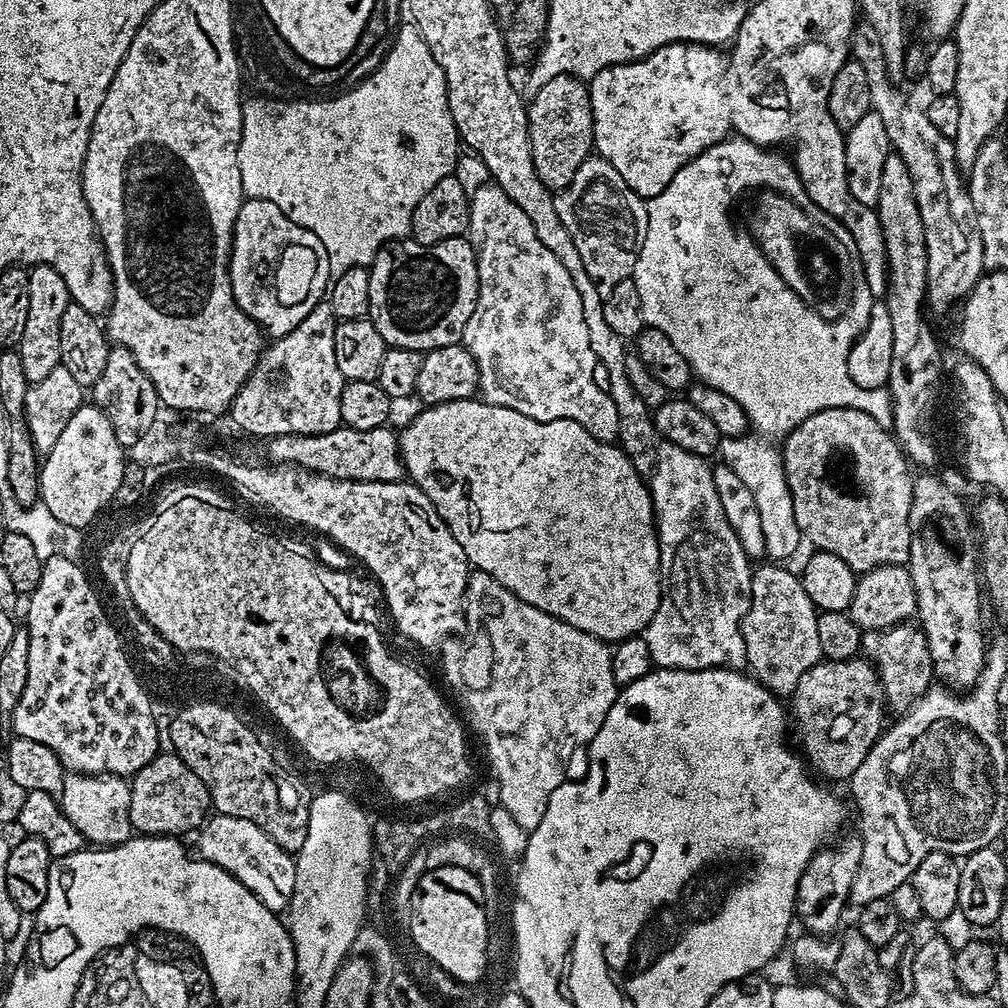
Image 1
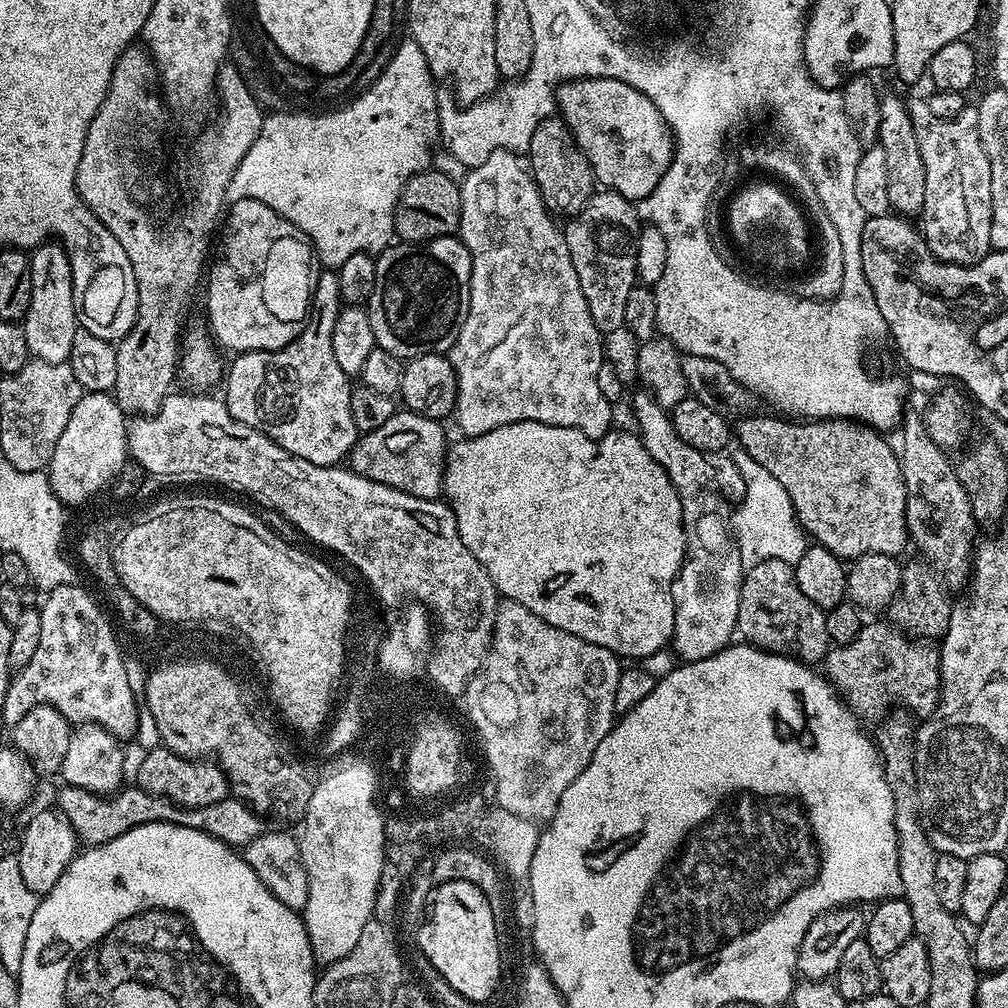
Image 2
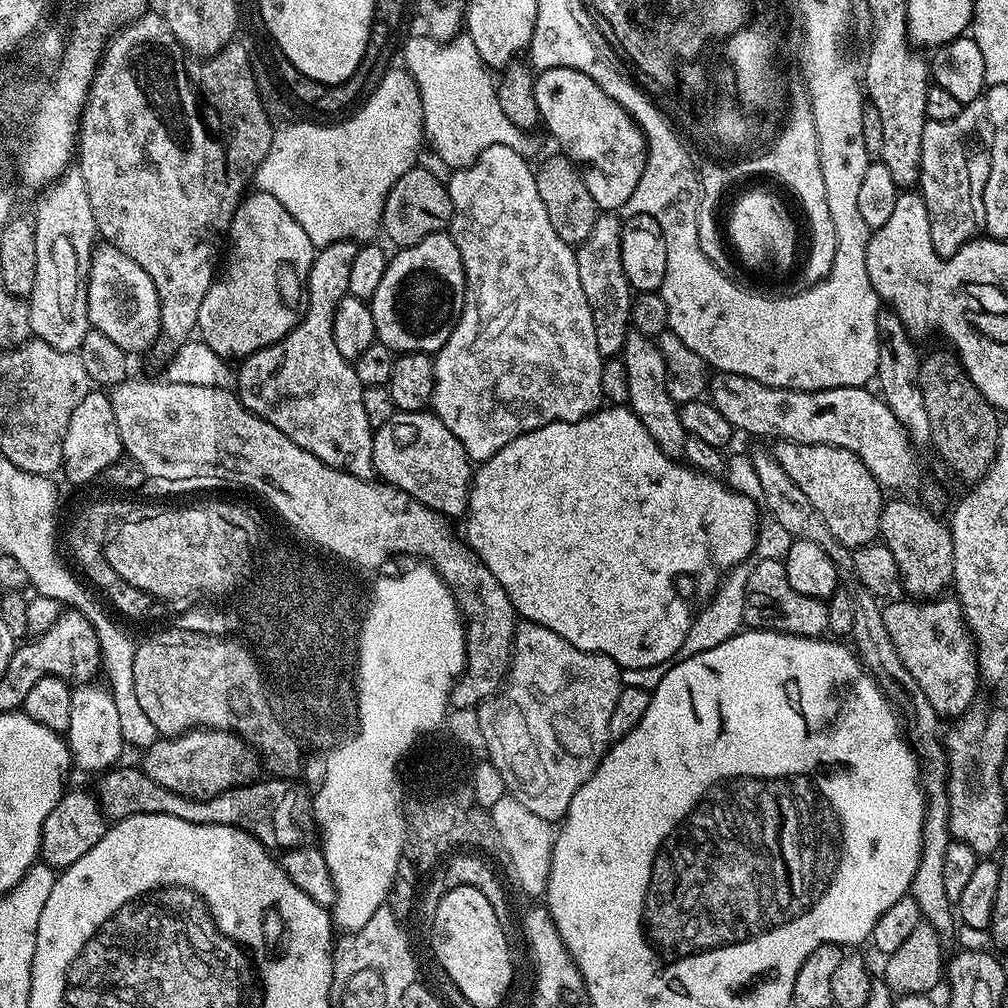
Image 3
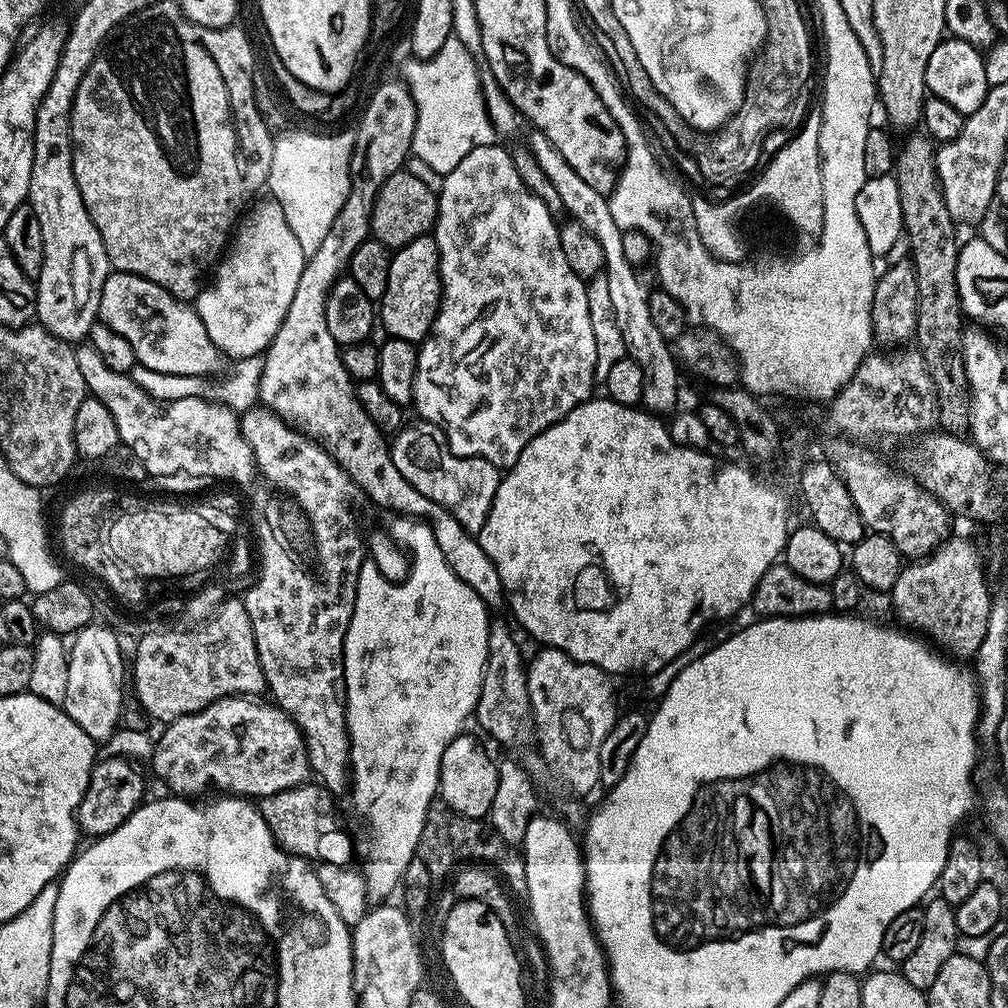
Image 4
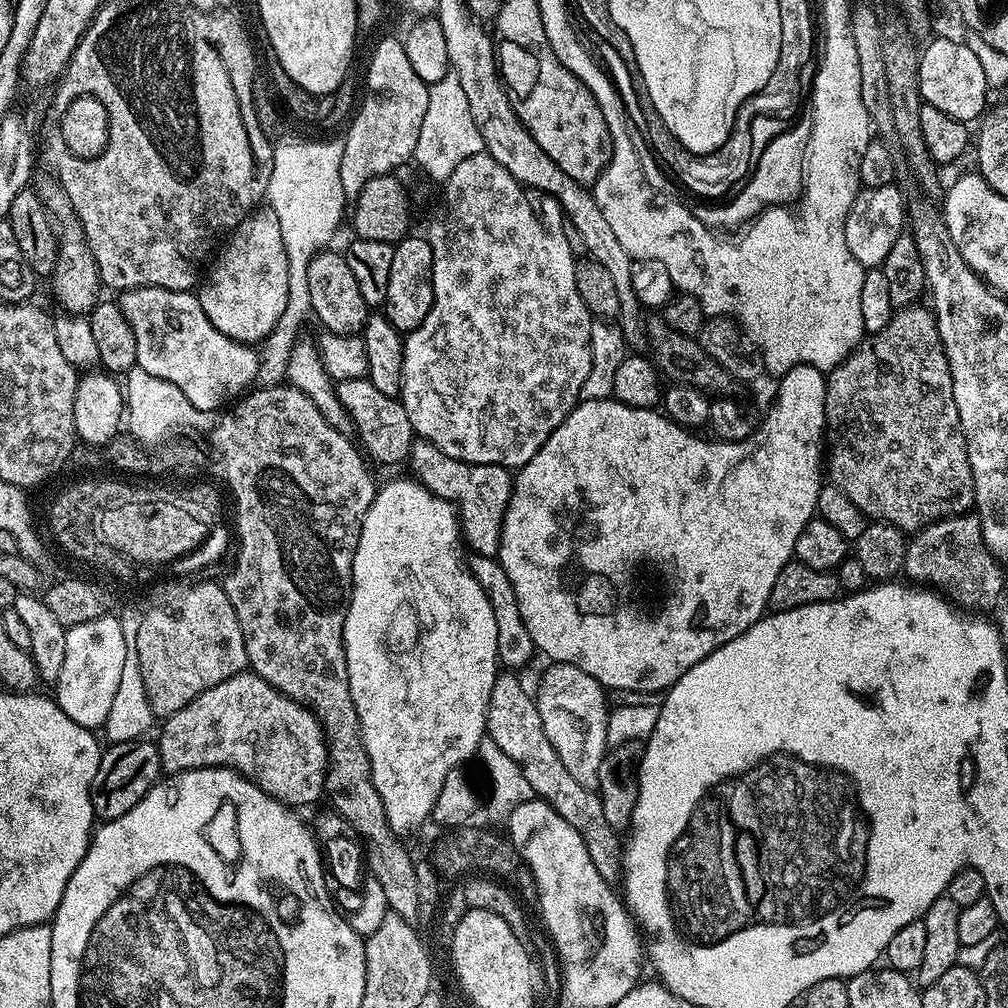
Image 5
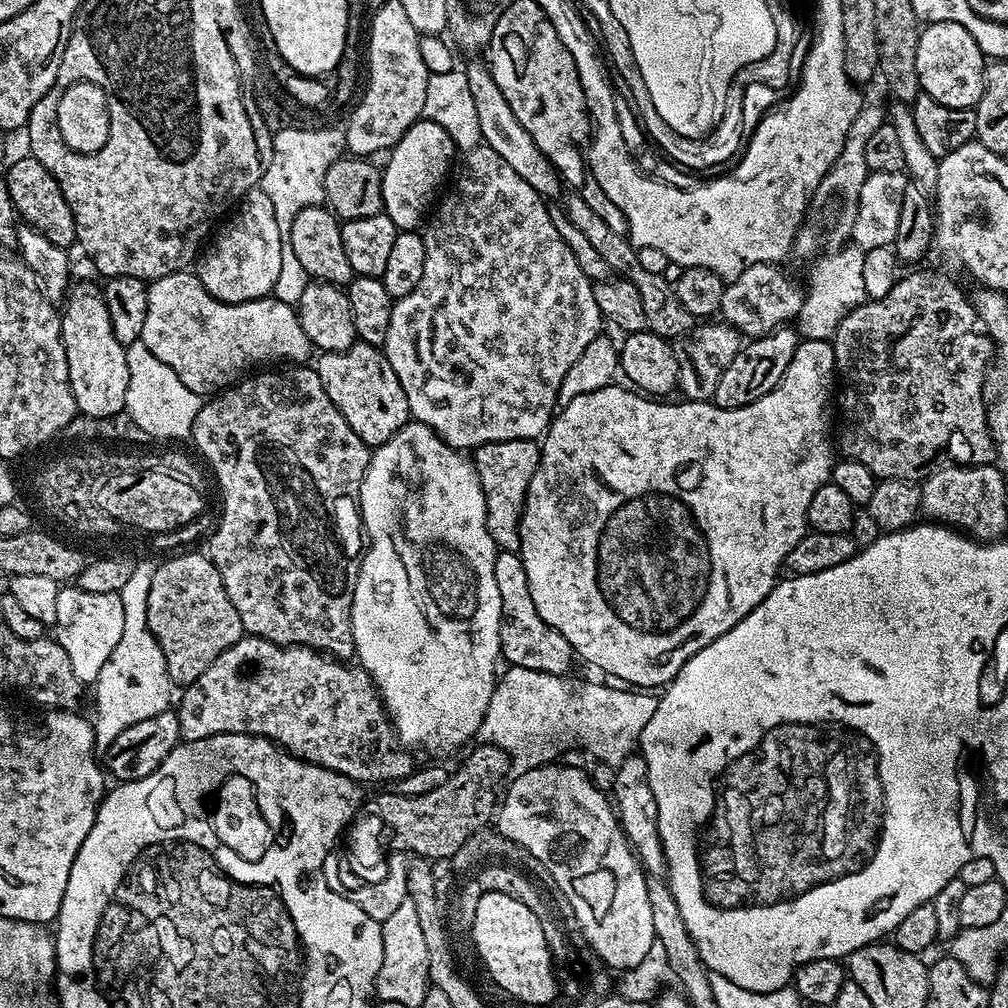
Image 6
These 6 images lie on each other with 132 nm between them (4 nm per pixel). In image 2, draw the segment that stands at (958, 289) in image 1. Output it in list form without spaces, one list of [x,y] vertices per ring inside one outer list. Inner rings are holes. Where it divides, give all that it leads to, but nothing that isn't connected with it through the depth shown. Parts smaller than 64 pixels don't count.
[[[922,95],[907,101],[910,122],[914,122],[914,138],[918,138],[918,150],[926,166],[926,202],[919,219],[924,220],[922,231],[928,249],[936,259],[947,264],[977,264],[993,251],[990,242],[992,225],[992,199],[990,198],[990,162],[986,150],[982,150],[982,140],[978,138],[978,114],[975,107],[966,106],[958,118],[938,118],[930,110],[927,99]]]

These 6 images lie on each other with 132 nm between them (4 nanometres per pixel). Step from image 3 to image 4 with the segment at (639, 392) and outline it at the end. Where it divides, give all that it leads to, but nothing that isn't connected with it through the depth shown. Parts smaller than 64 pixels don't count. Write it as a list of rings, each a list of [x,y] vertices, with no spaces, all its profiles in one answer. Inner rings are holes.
[[[533,131],[531,135],[532,137],[526,140],[526,144],[532,149],[534,158],[538,160],[543,173],[550,178],[551,185],[558,190],[559,197],[565,203],[567,215],[589,231],[602,246],[605,255],[603,271],[610,282],[610,298],[614,301],[615,317],[622,332],[625,350],[629,358],[638,362],[638,366],[642,366],[643,407],[653,414],[671,414],[677,411],[676,399],[680,396],[681,372],[678,367],[678,357],[670,347],[670,341],[662,338],[662,334],[654,326],[654,321],[650,319],[649,289],[644,288],[643,282],[636,277],[637,269],[626,260],[623,249],[623,231],[616,225],[614,217],[610,214],[608,197],[598,194],[594,186],[587,184],[541,132]]]

